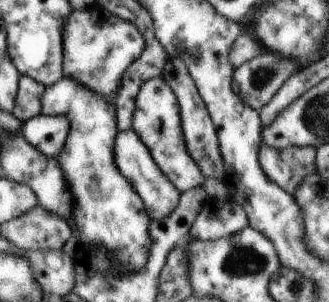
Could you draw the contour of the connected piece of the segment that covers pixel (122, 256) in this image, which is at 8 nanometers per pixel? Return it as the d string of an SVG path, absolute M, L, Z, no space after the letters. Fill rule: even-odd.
M66 76L58 83L45 87L42 103L42 114L66 116L71 121L70 137L67 138L65 151L56 159L73 193L73 217L70 219L74 220L74 225L78 225L80 239L84 243L100 243L100 248L106 250L107 254L112 251L112 259L116 265L124 267L122 271L140 269L146 265L151 251L152 239L149 236L149 225L152 219L146 211L142 198L120 173L115 162L115 139L120 132L117 129L115 105Z

